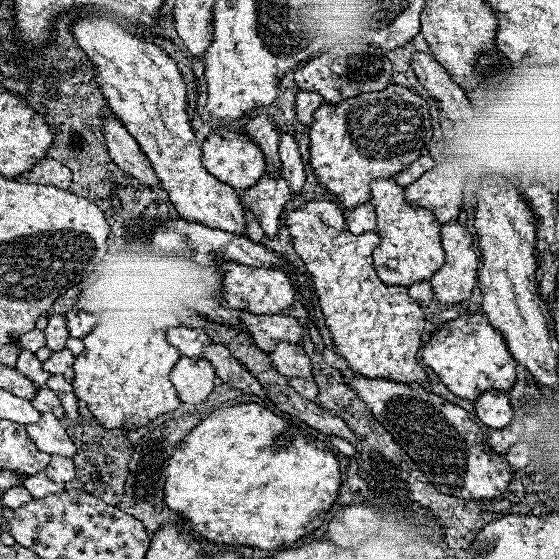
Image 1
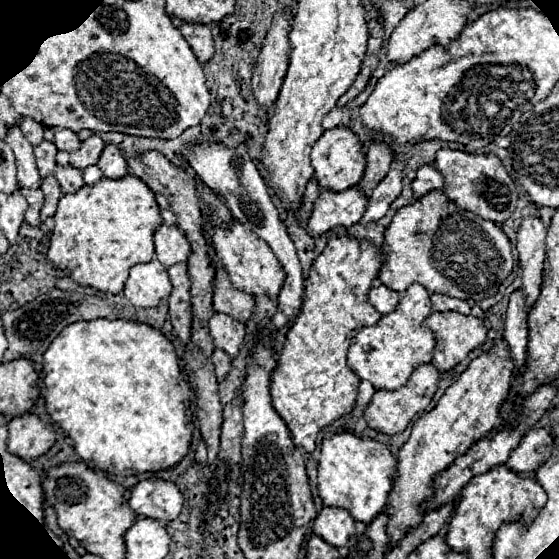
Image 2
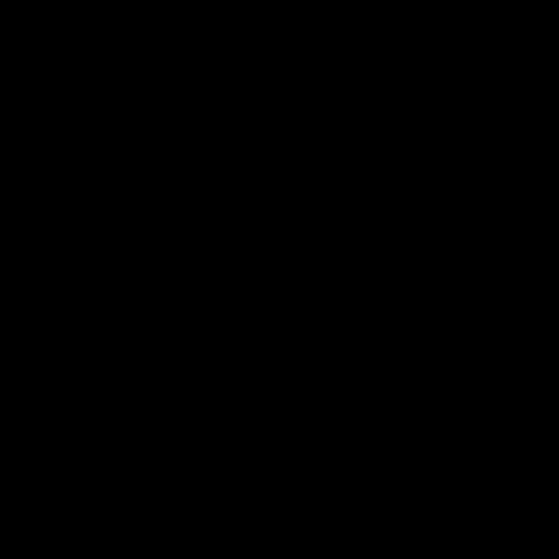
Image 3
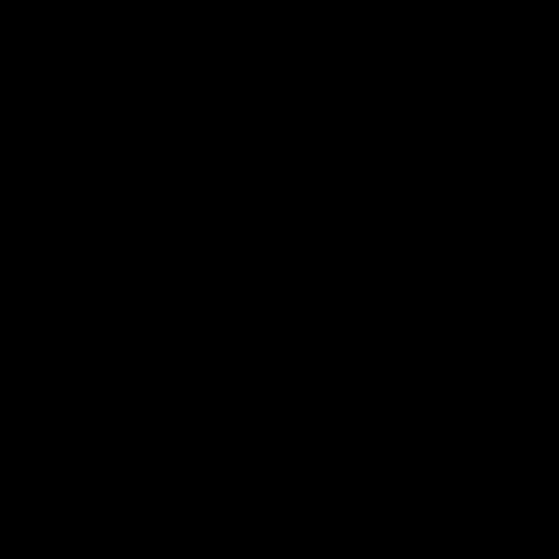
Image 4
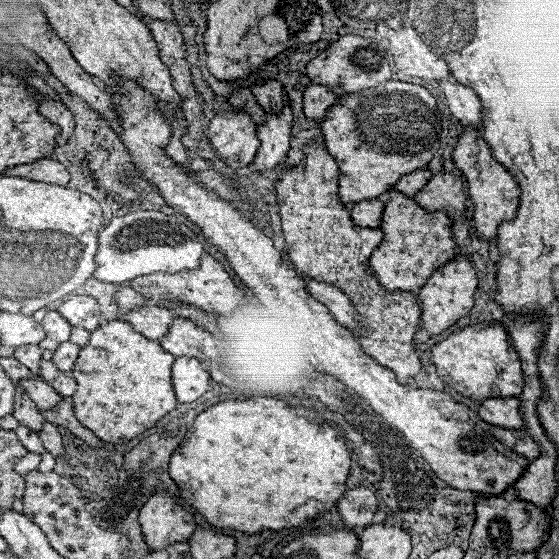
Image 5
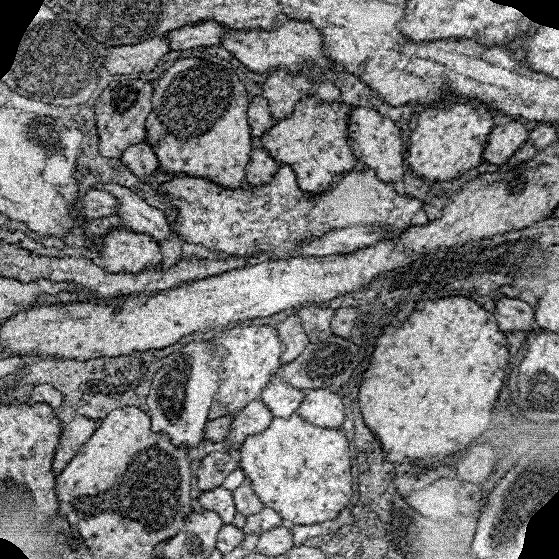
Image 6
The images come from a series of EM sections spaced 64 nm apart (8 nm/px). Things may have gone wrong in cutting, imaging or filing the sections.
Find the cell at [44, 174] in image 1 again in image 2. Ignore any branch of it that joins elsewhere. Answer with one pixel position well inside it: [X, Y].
[199, 37]

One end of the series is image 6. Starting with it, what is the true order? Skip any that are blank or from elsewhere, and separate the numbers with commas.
6, 5, 2, 1

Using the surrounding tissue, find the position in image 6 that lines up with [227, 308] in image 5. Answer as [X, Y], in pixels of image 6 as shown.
[280, 339]

